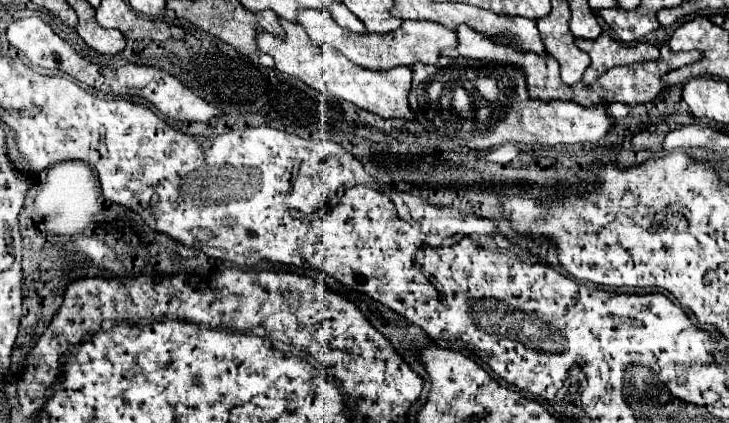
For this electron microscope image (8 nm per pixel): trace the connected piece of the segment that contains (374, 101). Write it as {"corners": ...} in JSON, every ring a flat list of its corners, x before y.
{"corners":[[280,19,286,39,276,39,270,33,258,33,258,47,260,51,268,53,276,61,276,69,292,75,296,79,302,79,308,87,314,87,320,93,330,93,338,99,350,101,356,107,374,113,384,119,404,119,414,121,416,115,410,111,408,95,410,95,410,83,412,83,412,69,408,67,394,67,392,71,370,71,356,67,352,61,348,61,340,53,324,53,318,43,310,39,310,35,304,31,298,23,288,23]]}

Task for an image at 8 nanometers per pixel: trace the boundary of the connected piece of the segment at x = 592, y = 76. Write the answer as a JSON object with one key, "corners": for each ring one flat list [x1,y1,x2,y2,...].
{"corners":[[602,33,598,39,592,39,592,41,576,39,576,47,586,51,592,59,590,67,586,69,586,73,582,77,582,81,588,83,588,85,594,83,602,73,606,73,612,67,656,61,660,57,658,49,650,43,638,43,638,45,632,45,632,47,624,47,606,33]]}

